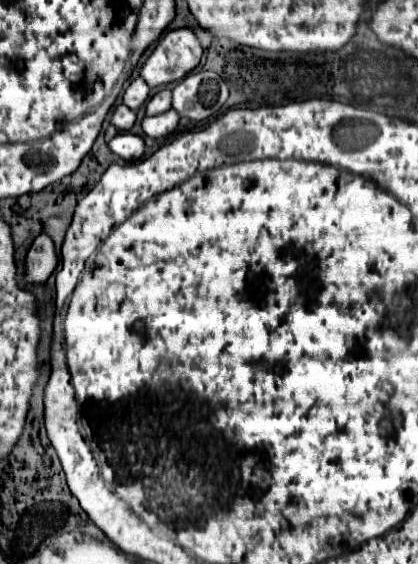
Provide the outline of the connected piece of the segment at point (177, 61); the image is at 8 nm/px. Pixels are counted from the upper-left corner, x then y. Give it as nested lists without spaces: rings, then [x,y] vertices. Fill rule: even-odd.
[[[190,29],[168,31],[140,69],[148,87],[168,85],[186,77],[202,57],[202,47]]]

